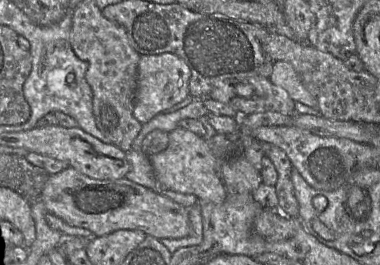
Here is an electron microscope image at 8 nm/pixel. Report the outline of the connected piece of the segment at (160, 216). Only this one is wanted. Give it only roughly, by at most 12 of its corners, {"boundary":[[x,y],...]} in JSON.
{"boundary":[[69,167],[51,175],[48,213],[95,237],[190,233],[187,208],[127,178]]}

